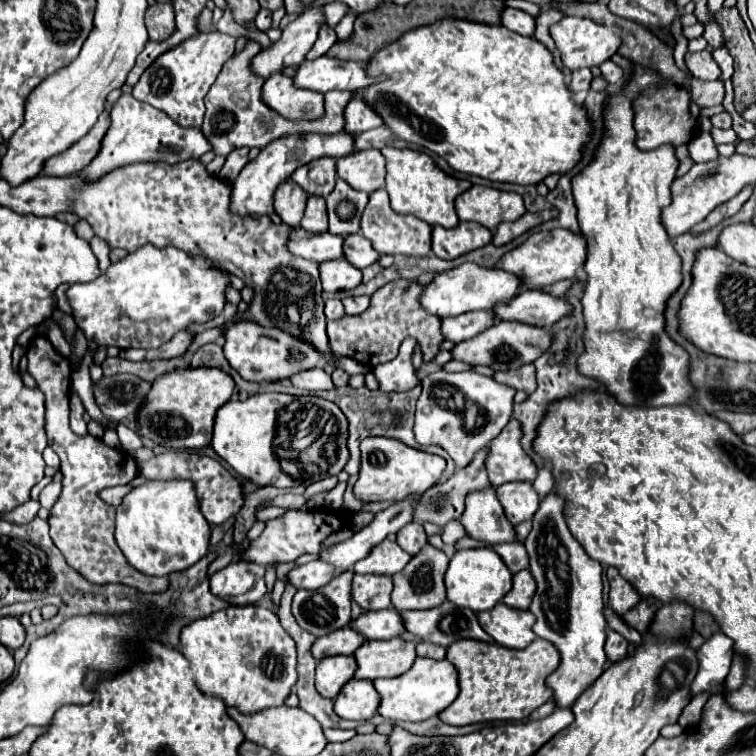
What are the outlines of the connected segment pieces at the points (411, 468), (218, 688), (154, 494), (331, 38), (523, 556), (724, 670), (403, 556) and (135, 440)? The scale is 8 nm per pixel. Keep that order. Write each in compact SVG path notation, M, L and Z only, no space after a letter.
M382 436L364 438L360 450L362 450L362 468L360 478L354 486L354 494L364 502L382 502L382 500L400 502L410 494L420 494L430 486L434 486L446 468L444 458L406 446L404 442L394 438Z
M230 606L186 624L180 630L180 650L192 666L196 686L204 694L222 698L226 706L236 706L244 714L282 706L296 682L296 644L280 626L278 616L264 606Z
M148 480L134 486L116 508L116 542L126 560L148 576L166 576L196 564L208 552L210 528L200 514L192 480Z
M324 22L324 26L320 26L320 34L318 34L318 36L320 36L320 38L318 38L316 46L312 46L312 50L308 52L308 60L324 56L326 50L336 42L336 32L334 32L334 28L328 26L326 22Z
M512 542L512 544L500 544L500 546L494 546L494 550L502 556L504 564L508 564L510 572L516 574L520 570L526 570L528 568L528 552L524 548L524 544L520 542Z
M724 632L712 634L700 648L698 648L698 658L700 658L700 670L690 686L692 694L700 692L722 692L722 682L730 672L732 664L732 648L734 642L726 638Z
M384 540L376 548L372 548L368 558L356 562L354 572L358 572L358 574L386 574L386 576L394 576L394 574L402 572L404 566L410 560L412 560L412 556L408 552L404 552L396 542Z
M118 424L116 432L118 432L118 438L120 438L120 442L122 442L122 446L124 446L126 452L132 452L132 450L136 450L136 448L142 446L140 434L134 432L134 430L130 430L130 428L126 428L124 424Z

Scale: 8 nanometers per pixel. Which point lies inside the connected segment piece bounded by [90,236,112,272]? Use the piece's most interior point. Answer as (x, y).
(101, 250)

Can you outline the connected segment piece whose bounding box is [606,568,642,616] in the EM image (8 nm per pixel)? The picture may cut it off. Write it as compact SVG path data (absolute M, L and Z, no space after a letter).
M608 568L606 578L610 582L610 606L616 610L616 614L626 614L642 600L636 588L632 588L632 584L628 584L628 580L624 580L616 568Z

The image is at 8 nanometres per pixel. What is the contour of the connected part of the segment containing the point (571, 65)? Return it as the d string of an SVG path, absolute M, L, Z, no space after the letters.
M564 16L560 22L550 26L550 36L556 42L556 48L560 50L560 58L564 68L568 70L578 70L578 68L592 68L592 66L600 66L602 62L606 62L620 46L620 36L618 30L596 24L592 20L584 20L584 18L576 18L576 16Z

